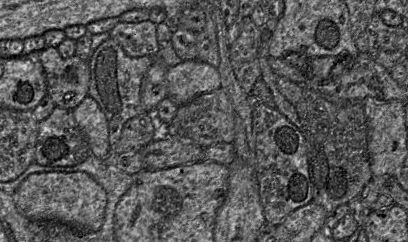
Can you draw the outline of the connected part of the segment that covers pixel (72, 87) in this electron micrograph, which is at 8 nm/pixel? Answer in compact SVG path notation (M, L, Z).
M57 48L40 52L47 84L47 95L55 106L73 110L88 95L90 69L88 61L74 55L63 58Z

